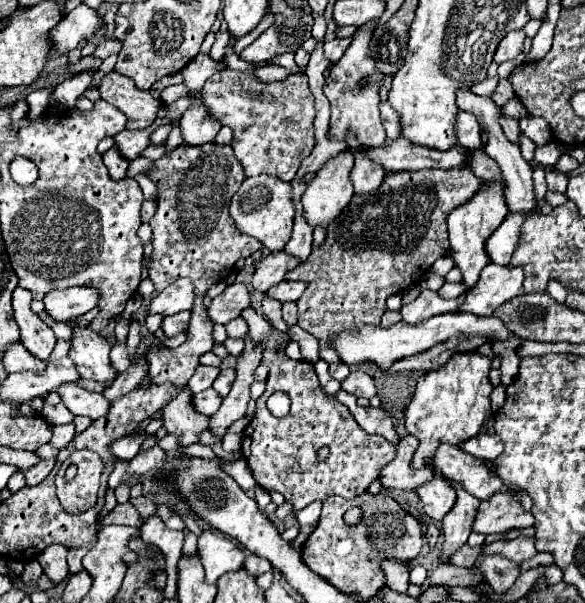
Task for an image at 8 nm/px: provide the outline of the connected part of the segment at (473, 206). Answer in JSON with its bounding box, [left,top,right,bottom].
[448,182,508,290]

